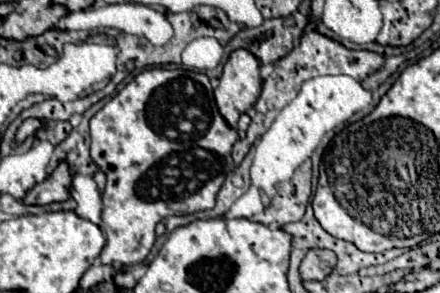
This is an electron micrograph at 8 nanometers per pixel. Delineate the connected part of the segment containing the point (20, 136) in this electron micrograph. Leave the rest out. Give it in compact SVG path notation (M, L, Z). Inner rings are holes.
M26 119L26 121L20 125L18 133L16 133L16 145L20 145L28 135L34 135L38 127L40 127L40 121L38 121L38 119Z

